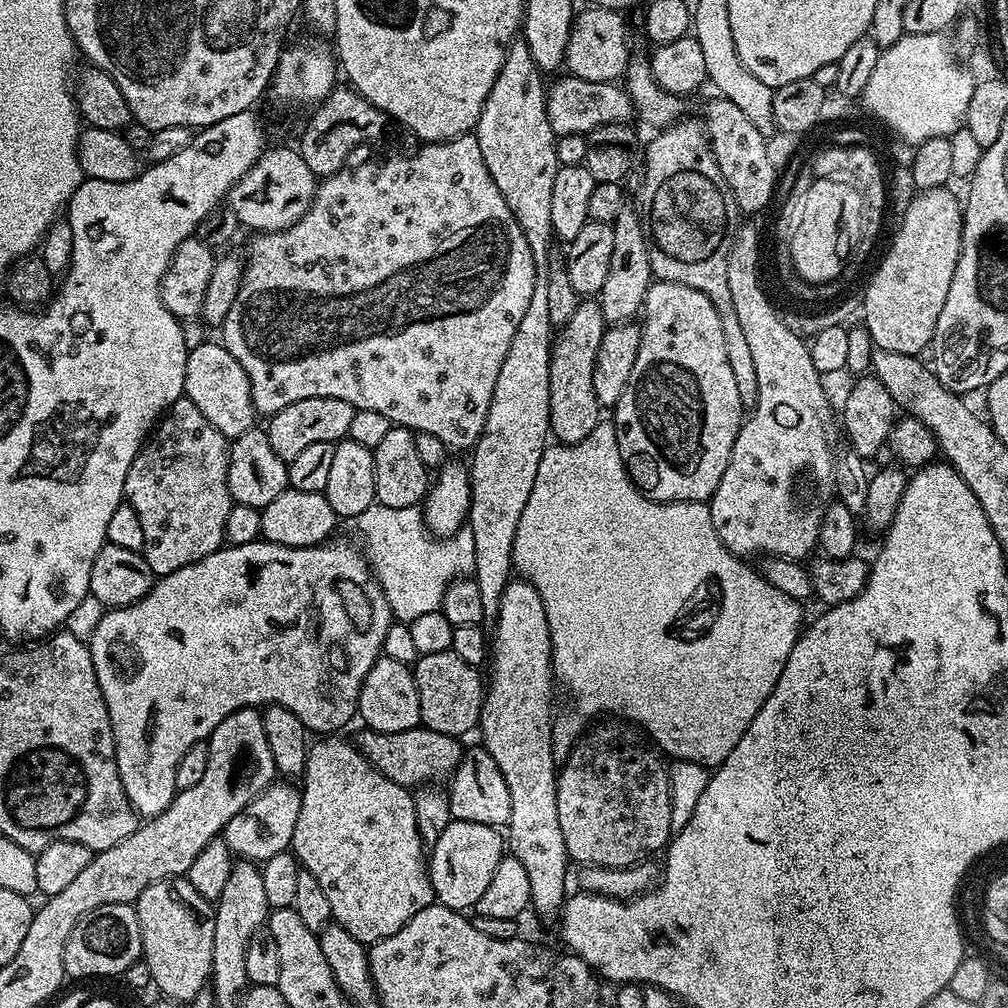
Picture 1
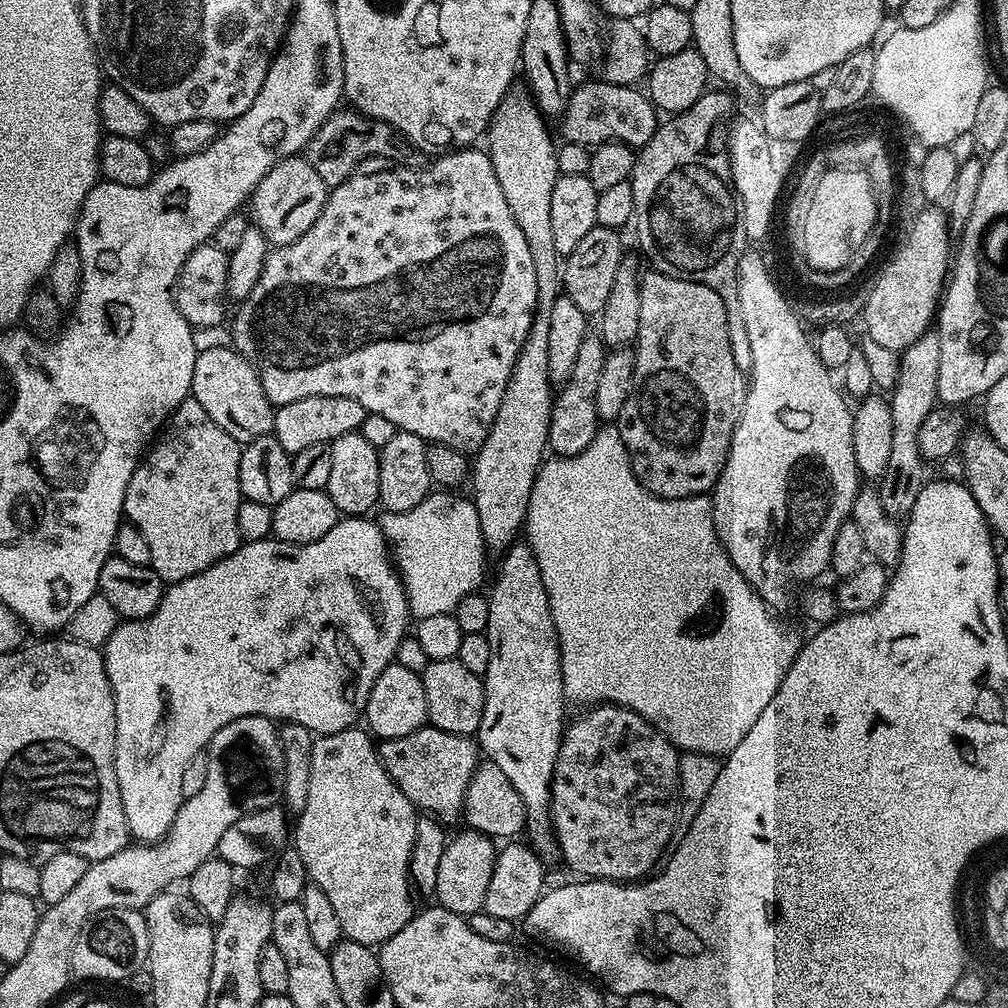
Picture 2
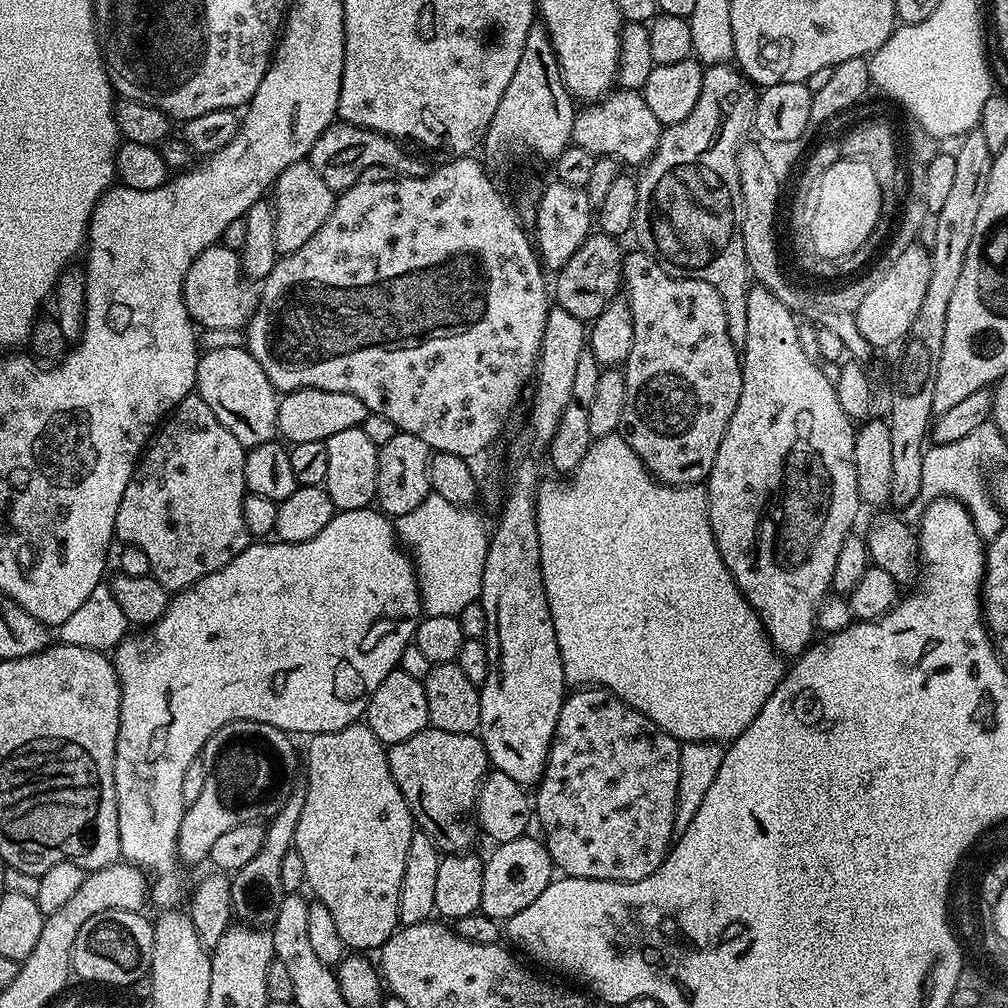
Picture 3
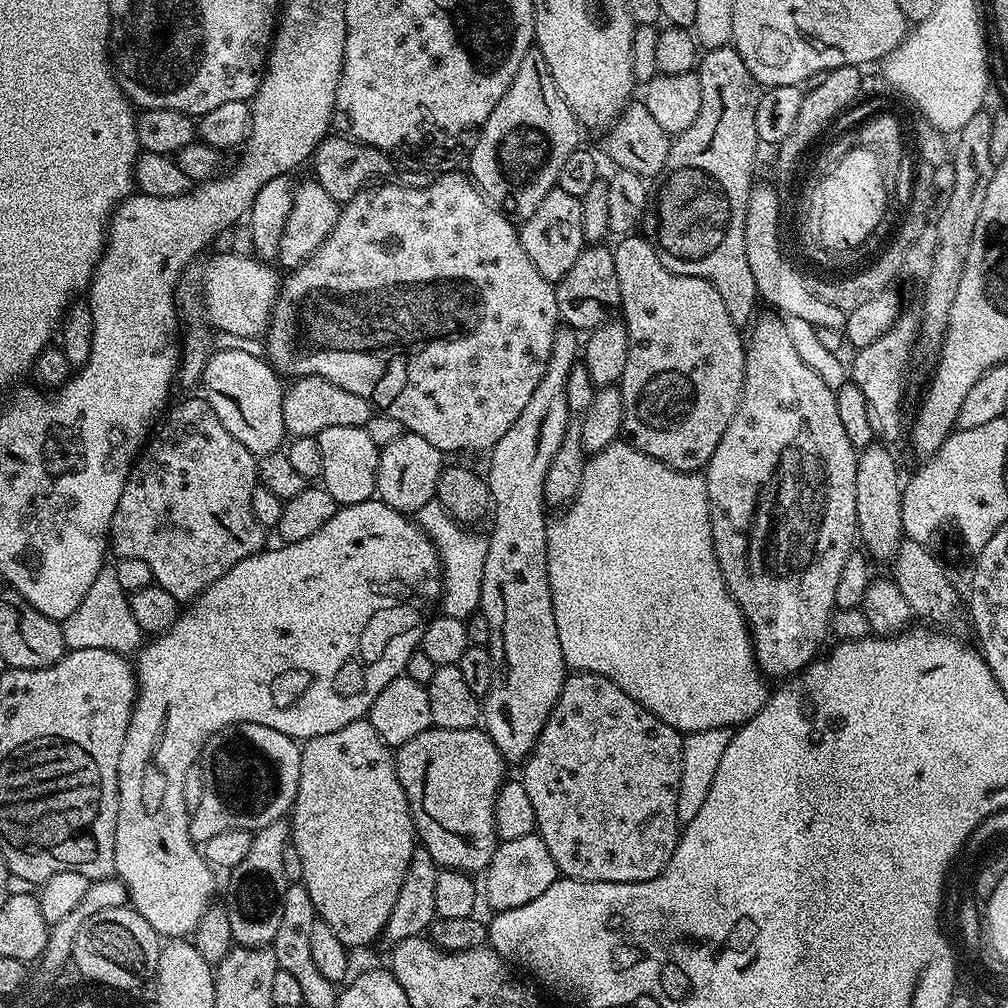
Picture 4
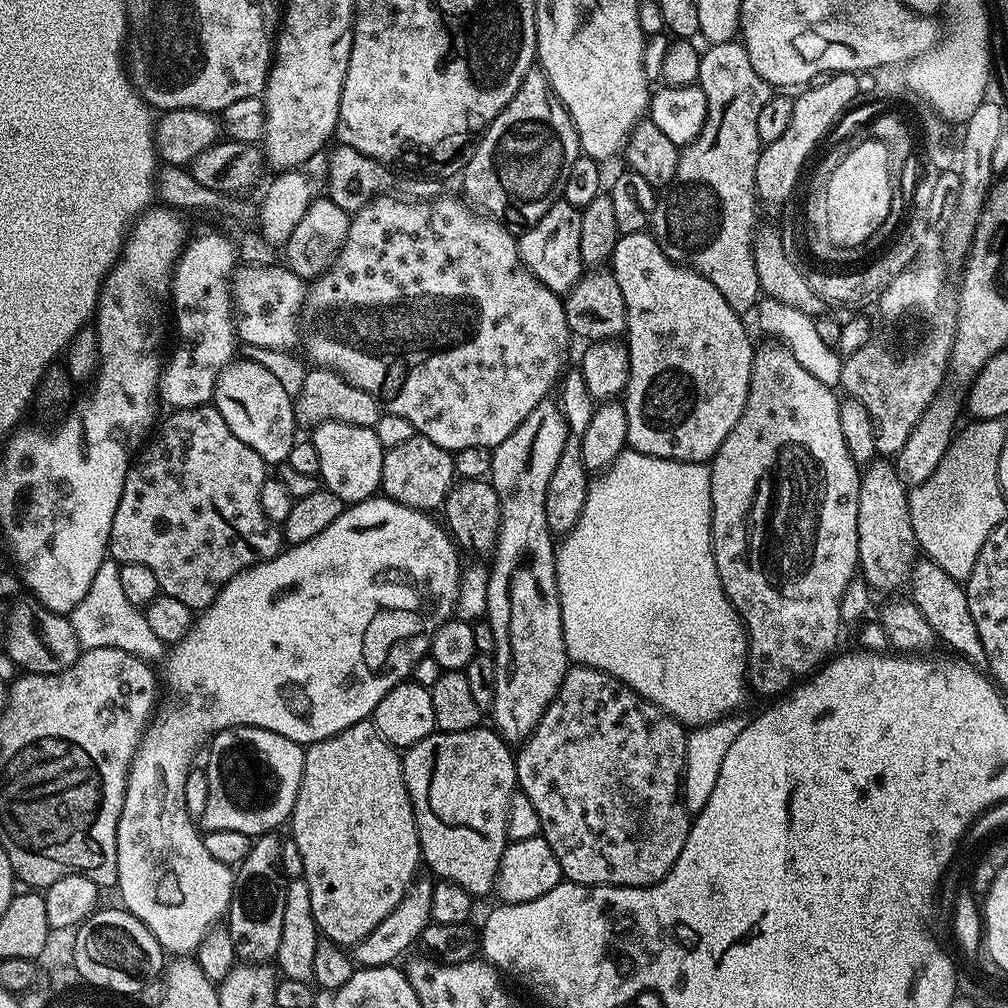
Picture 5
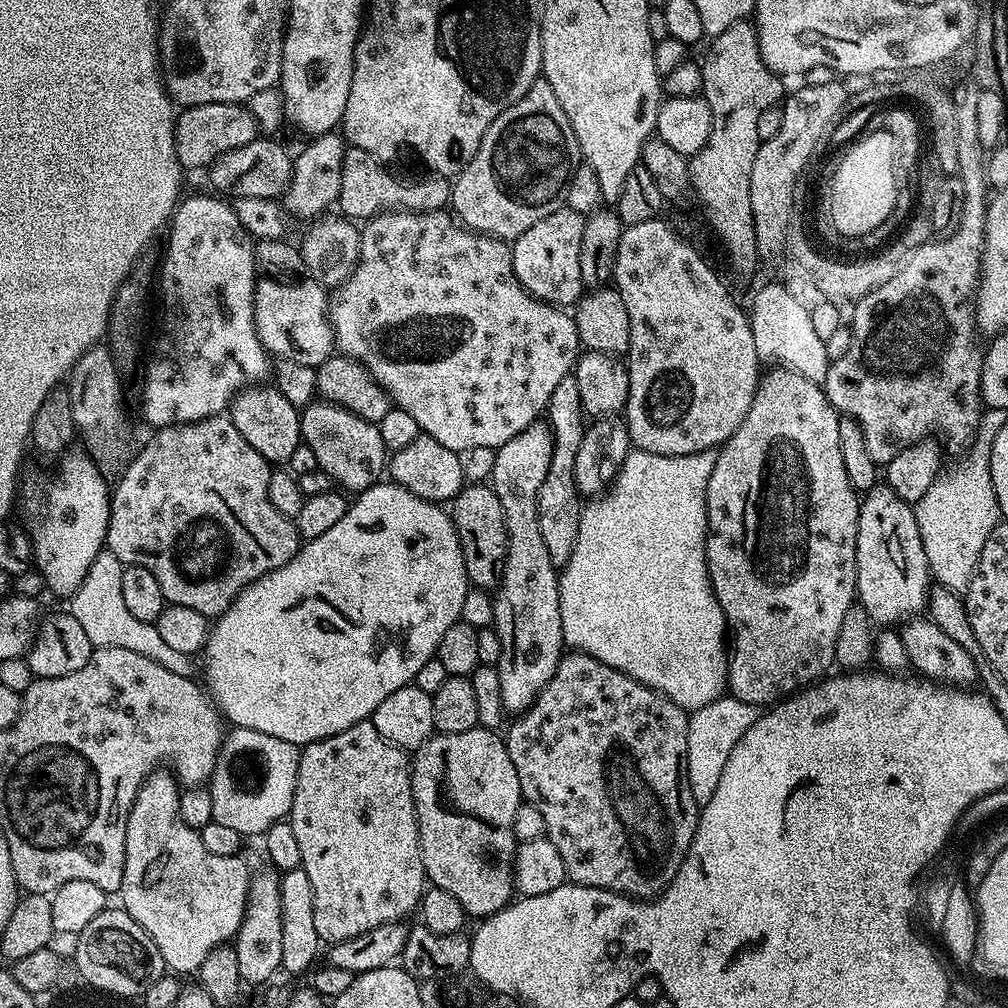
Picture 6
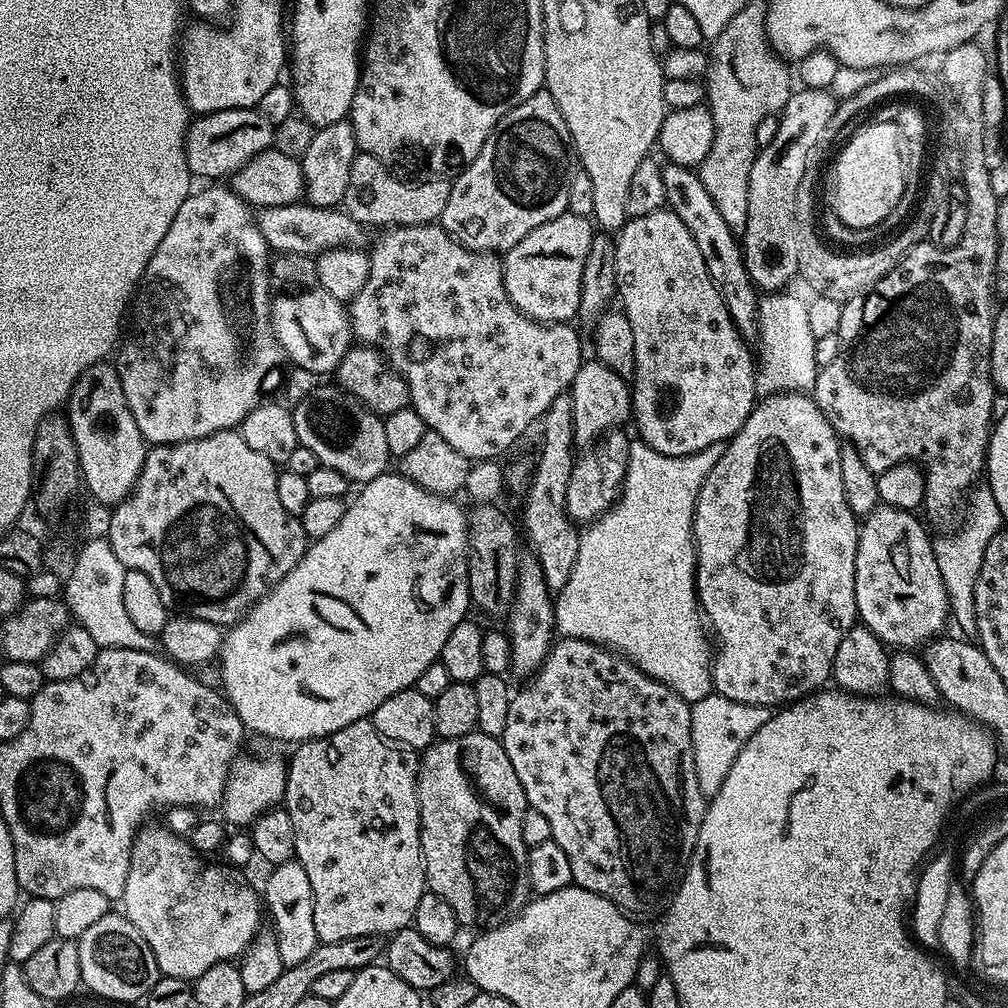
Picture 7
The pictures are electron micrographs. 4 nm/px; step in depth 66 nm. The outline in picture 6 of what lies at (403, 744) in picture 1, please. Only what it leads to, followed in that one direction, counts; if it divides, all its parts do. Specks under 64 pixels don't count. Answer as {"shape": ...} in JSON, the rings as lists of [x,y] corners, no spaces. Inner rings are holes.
{"shape":[[[479,726],[470,730],[462,730],[462,734],[446,734],[445,732],[433,734],[421,748],[415,749],[410,763],[412,765],[412,793],[416,803],[416,821],[420,827],[420,857],[424,863],[424,875],[430,881],[431,887],[446,890],[446,894],[454,894],[454,898],[458,898],[462,906],[465,917],[487,918],[502,911],[514,899],[514,861],[518,847],[514,834],[514,816],[518,814],[518,806],[522,802],[518,770],[514,770],[514,762],[510,762],[505,737],[499,731]]]}

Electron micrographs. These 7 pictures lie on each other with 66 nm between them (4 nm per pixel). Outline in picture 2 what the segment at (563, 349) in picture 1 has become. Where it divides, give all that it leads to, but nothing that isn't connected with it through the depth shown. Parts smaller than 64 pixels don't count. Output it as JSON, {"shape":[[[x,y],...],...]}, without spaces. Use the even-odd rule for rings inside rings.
{"shape":[[[586,335],[582,346],[578,346],[578,358],[574,358],[574,370],[570,378],[555,393],[548,431],[548,448],[554,450],[556,456],[582,454],[582,450],[586,450],[595,438],[596,429],[601,427],[602,421],[596,409],[596,391],[605,355],[606,345],[599,335]]]}

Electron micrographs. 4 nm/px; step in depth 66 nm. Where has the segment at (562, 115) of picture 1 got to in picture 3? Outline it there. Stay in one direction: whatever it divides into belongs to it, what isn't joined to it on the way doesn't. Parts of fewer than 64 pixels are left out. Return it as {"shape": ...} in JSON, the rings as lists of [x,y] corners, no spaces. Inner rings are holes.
{"shape":[[[616,90],[604,97],[581,107],[574,118],[572,144],[577,148],[590,150],[597,158],[611,156],[621,165],[643,166],[656,153],[660,142],[662,125],[654,118],[650,106],[646,106],[643,95],[636,90]]]}

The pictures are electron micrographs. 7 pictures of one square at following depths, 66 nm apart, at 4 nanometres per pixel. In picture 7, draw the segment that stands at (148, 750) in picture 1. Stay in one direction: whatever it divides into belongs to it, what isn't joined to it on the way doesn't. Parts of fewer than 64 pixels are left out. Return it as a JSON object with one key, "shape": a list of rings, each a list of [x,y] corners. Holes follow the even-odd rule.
{"shape":[[[385,474],[374,478],[370,483],[363,485],[359,489],[360,493],[356,496],[356,501],[349,503],[345,507],[342,514],[342,522],[338,522],[338,526],[334,526],[334,530],[330,530],[330,534],[326,534],[326,538],[314,540],[309,543],[308,549],[304,552],[304,557],[294,566],[294,570],[290,570],[290,574],[286,574],[286,578],[282,578],[272,587],[272,591],[262,597],[254,605],[252,609],[245,614],[244,619],[238,621],[237,624],[231,625],[227,629],[226,635],[223,637],[222,655],[219,657],[218,664],[224,667],[224,685],[223,691],[226,693],[228,700],[234,706],[234,710],[238,714],[240,721],[244,723],[245,729],[249,733],[257,732],[260,736],[269,736],[272,740],[292,740],[291,742],[303,742],[306,740],[317,740],[323,736],[334,734],[338,730],[342,730],[346,726],[350,726],[350,722],[358,722],[371,717],[374,710],[378,710],[378,706],[382,706],[382,702],[386,702],[386,698],[390,698],[394,694],[398,694],[402,690],[413,687],[417,678],[431,664],[439,661],[442,654],[442,646],[446,646],[446,638],[450,638],[450,633],[454,630],[454,626],[458,626],[458,622],[462,622],[469,615],[470,599],[468,594],[467,570],[468,570],[468,552],[469,552],[469,513],[464,513],[462,505],[452,496],[439,496],[433,492],[426,491],[422,486],[418,486],[412,480],[408,480],[402,474]],[[145,827],[135,838],[129,877],[122,901],[123,915],[146,938],[150,950],[165,976],[195,982],[215,964],[227,964],[243,957],[261,935],[262,896],[244,880],[239,880],[227,867],[207,868],[205,857],[185,837],[173,836],[167,827]]]}

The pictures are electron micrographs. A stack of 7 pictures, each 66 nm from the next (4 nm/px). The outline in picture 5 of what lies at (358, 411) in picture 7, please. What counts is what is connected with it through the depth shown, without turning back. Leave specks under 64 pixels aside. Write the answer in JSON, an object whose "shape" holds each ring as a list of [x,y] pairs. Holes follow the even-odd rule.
{"shape":[[[322,420],[311,429],[311,432],[312,445],[314,450],[318,450],[319,478],[323,487],[330,489],[334,494],[338,494],[338,498],[342,498],[345,505],[369,500],[371,496],[377,495],[381,491],[382,462],[386,450],[382,446],[382,442],[378,442],[378,434],[375,428],[354,426],[338,420]]]}

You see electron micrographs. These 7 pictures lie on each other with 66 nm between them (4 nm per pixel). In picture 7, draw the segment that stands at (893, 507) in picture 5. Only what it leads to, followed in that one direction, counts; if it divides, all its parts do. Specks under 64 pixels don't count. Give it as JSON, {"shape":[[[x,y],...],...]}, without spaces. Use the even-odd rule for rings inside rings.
{"shape":[[[881,504],[859,525],[860,537],[856,551],[856,589],[854,590],[856,615],[859,623],[865,624],[892,650],[923,649],[945,631],[944,623],[948,624],[950,620],[947,588],[941,571],[938,570],[938,561],[933,548],[934,540],[932,536],[928,537],[929,529],[922,523],[921,517],[917,516],[912,512],[903,512],[900,508]]]}

